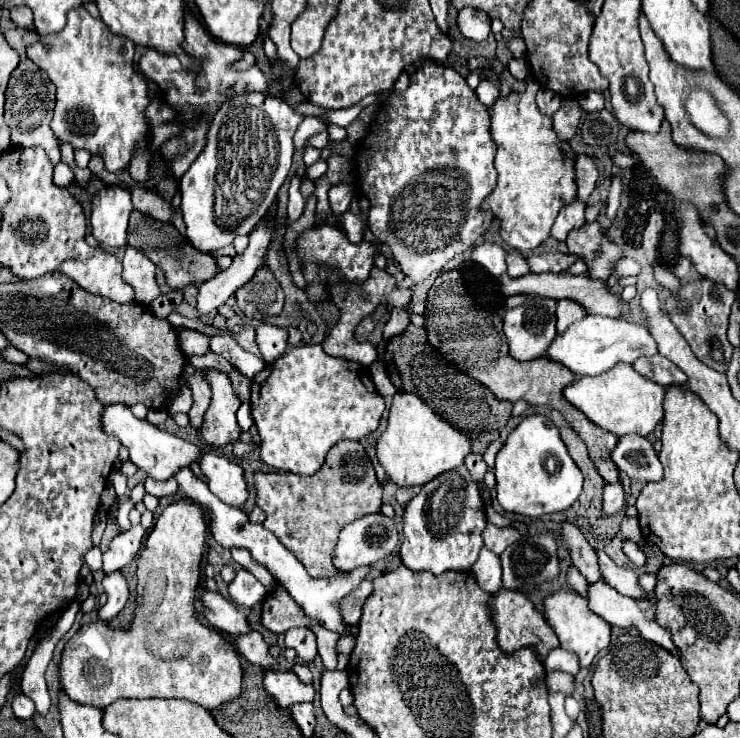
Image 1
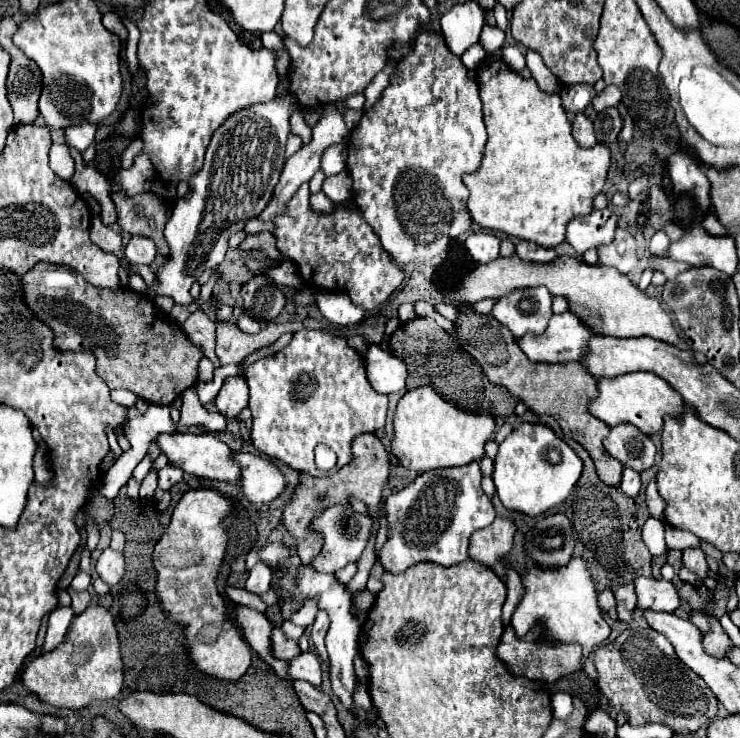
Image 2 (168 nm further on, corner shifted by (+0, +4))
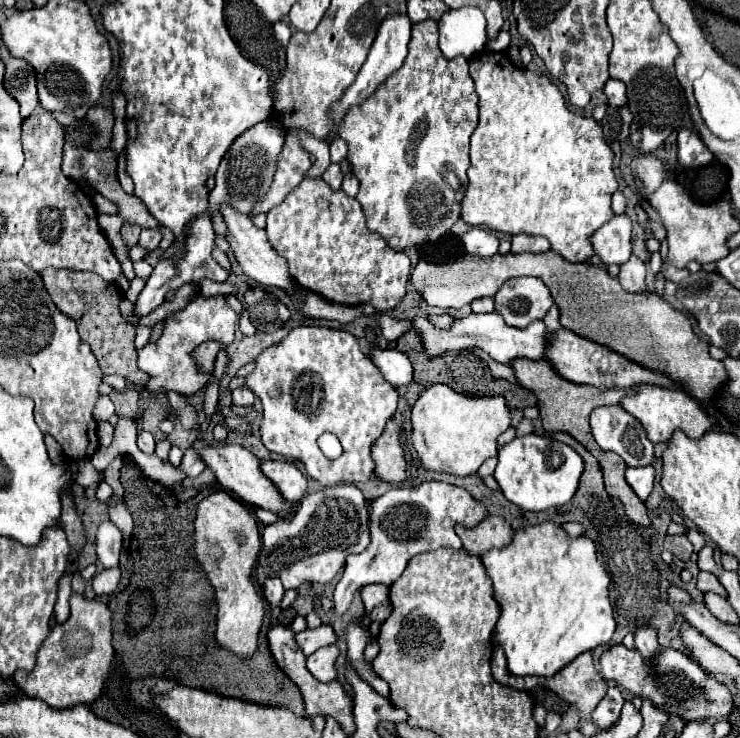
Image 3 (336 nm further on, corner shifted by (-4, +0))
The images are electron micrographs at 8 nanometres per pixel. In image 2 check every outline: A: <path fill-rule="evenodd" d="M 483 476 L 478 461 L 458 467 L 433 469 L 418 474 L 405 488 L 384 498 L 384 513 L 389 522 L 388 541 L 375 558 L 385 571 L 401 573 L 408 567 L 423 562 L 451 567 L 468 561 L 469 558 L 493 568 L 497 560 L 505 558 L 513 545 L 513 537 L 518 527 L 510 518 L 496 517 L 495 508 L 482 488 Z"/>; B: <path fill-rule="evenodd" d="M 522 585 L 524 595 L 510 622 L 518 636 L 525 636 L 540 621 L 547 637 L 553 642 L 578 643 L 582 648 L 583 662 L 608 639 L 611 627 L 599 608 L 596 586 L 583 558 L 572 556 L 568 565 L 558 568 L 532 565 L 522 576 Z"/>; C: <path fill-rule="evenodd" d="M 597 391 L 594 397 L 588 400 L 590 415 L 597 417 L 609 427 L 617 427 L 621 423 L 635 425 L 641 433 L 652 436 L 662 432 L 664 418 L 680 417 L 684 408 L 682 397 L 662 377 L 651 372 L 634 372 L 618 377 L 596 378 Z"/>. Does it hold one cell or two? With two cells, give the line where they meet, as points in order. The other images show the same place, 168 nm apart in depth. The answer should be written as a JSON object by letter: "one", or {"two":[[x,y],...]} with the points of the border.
{"A":{"two":[[496,518],[487,526],[477,530],[469,538],[468,555],[470,557]]},"B":"one","C":"one"}

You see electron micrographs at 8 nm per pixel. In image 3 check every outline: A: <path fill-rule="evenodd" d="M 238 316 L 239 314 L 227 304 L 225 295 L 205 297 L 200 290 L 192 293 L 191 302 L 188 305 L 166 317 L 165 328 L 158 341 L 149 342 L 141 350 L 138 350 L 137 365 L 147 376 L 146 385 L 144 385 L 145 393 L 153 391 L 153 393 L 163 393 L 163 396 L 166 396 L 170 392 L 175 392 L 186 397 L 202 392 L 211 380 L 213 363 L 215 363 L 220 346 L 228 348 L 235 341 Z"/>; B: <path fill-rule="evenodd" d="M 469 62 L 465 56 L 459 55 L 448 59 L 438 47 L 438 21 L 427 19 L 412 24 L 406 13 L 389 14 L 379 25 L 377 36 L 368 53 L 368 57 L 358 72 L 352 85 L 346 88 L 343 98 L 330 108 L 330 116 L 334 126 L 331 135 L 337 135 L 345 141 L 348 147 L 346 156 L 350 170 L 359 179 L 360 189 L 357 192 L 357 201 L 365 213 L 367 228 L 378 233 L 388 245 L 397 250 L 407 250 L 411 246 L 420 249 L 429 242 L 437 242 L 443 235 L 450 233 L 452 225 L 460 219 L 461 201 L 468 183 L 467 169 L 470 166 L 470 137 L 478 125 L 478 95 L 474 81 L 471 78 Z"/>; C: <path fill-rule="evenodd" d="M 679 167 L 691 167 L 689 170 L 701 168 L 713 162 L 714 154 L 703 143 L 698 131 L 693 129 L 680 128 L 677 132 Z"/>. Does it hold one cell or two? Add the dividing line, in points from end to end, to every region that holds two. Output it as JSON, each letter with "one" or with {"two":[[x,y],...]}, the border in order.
{"A":{"two":[[219,346],[215,341],[206,341],[194,352],[197,367],[201,371],[210,372]]},"B":{"two":[[412,24],[404,61],[367,97],[355,103],[344,114],[337,125],[336,134]]},"C":"one"}

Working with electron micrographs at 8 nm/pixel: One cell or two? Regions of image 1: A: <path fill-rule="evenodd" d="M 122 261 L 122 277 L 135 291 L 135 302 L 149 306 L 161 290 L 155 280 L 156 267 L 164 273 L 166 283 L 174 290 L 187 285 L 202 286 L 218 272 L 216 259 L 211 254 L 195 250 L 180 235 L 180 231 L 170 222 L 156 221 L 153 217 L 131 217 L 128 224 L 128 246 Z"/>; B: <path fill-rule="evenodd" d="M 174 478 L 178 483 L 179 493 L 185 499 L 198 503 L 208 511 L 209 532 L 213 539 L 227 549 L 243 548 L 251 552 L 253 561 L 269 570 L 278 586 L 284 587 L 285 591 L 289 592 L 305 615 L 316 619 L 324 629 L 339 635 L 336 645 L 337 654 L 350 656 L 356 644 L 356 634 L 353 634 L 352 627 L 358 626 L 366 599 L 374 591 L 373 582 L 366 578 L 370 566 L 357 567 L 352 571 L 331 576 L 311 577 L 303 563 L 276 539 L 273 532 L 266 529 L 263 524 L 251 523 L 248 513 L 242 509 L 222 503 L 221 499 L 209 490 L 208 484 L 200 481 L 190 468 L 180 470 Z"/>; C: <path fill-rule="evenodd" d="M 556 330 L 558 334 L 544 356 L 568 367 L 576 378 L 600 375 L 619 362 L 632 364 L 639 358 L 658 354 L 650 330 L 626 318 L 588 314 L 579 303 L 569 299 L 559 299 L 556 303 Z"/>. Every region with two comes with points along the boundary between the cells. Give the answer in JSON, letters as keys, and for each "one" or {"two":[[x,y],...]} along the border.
{"A":{"two":[[128,246],[134,246],[156,266]]},"B":{"two":[[365,577],[340,601],[341,617],[352,626]]},"C":{"two":[[588,314],[573,322],[565,330],[558,332]]}}

